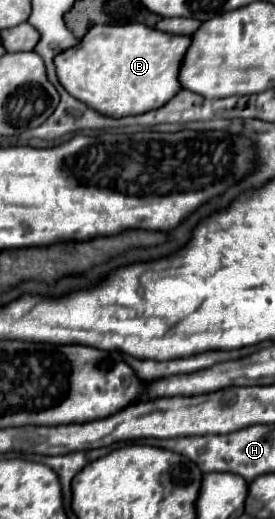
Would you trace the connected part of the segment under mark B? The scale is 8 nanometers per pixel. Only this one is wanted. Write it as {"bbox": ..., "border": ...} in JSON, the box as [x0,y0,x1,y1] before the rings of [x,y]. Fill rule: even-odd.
{"bbox":[56,23,192,117],"border":[[[142,23],[94,25],[80,45],[56,57],[56,73],[62,87],[90,109],[126,117],[140,115],[168,103],[180,89],[180,63],[192,43],[192,35],[168,35]]]}

